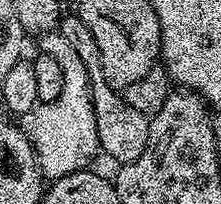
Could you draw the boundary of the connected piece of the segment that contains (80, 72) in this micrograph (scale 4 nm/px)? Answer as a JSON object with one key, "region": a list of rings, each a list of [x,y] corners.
{"region":[[[58,32],[42,35],[38,42],[40,51],[54,54],[57,64],[61,64],[61,72],[65,72],[65,85],[61,87],[61,96],[57,96],[57,100],[40,102],[25,112],[17,125],[31,141],[31,149],[35,151],[35,161],[42,177],[54,180],[69,176],[69,172],[88,169],[95,154],[100,153],[99,137],[91,103],[91,81],[81,56],[77,56],[75,48]]]}

